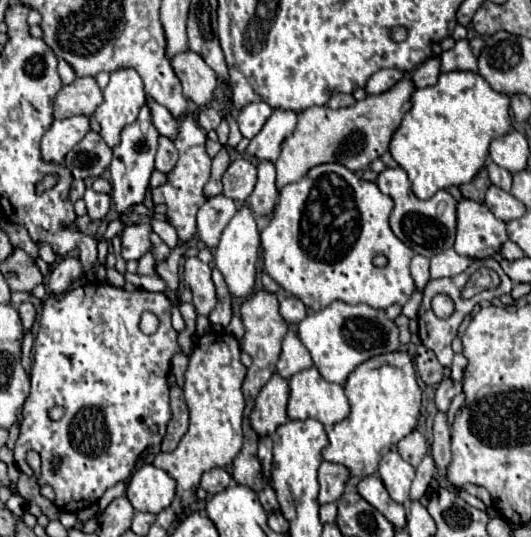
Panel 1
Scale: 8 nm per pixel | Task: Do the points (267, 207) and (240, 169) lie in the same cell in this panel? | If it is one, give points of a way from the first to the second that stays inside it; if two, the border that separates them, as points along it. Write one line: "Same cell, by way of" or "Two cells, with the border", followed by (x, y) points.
Two cells, with the border (245, 204), (246, 201), (248, 201), (251, 192), (253, 192), (254, 185), (257, 183), (257, 167), (255, 165), (255, 162)

